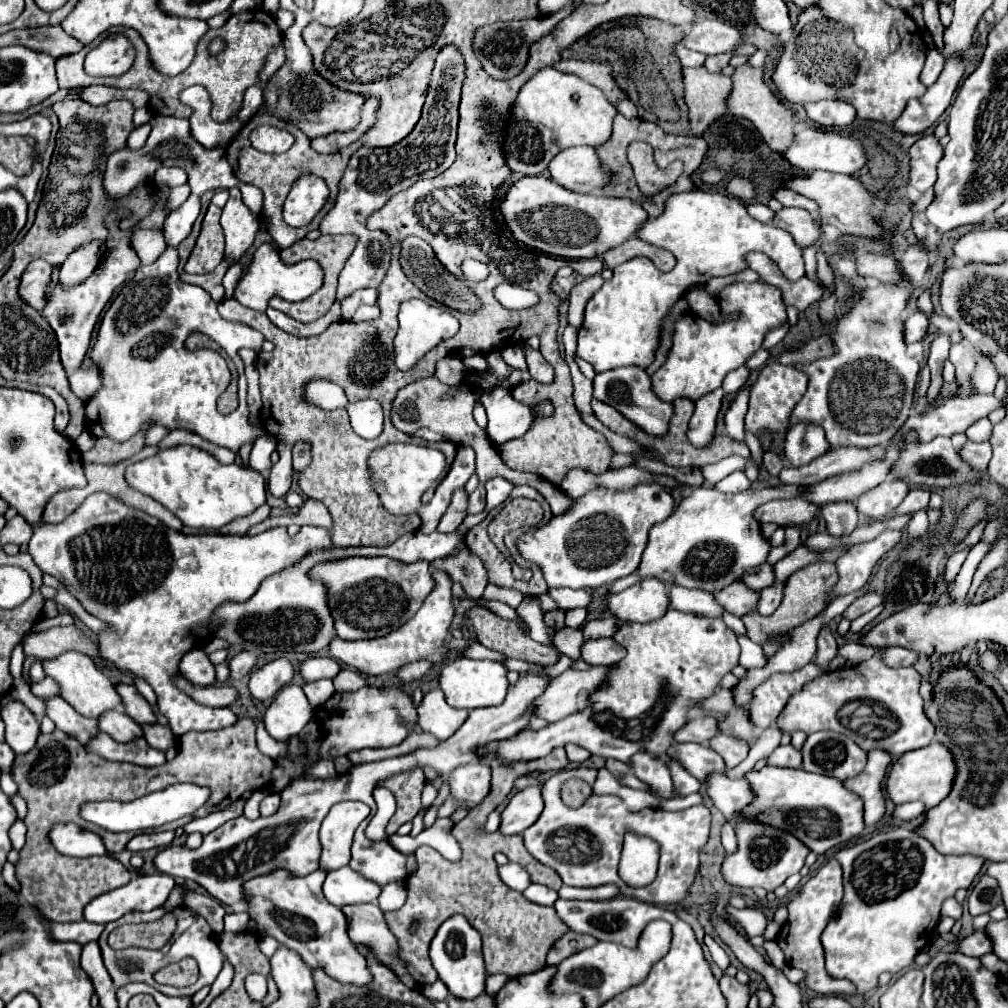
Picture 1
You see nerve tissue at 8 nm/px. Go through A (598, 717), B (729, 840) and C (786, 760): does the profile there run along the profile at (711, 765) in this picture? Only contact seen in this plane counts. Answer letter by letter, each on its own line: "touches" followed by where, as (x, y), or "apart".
A: touches (682, 765)
B: apart
C: apart

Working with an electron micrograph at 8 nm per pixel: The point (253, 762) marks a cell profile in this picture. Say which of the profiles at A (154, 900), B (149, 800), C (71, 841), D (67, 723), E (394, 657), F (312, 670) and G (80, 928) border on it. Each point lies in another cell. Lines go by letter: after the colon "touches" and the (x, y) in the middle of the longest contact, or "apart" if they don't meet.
A: touches (105, 892)
B: touches (137, 798)
C: touches (83, 829)
D: touches (70, 735)
E: apart
F: apart
G: touches (66, 921)

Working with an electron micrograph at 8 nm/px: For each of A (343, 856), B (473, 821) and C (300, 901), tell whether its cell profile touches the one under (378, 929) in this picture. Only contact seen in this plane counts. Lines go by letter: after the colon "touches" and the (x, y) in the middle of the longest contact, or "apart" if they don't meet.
A: apart
B: touches (397, 950)
C: touches (346, 927)

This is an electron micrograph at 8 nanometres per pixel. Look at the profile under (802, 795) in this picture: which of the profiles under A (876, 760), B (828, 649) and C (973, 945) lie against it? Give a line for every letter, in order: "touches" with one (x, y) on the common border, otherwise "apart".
A: touches (859, 799)
B: apart
C: apart

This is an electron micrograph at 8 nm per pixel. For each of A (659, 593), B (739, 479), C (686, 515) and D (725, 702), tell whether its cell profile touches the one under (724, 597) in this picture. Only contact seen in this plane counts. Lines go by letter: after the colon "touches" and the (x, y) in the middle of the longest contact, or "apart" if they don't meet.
A: apart
B: apart
C: touches (726, 585)
D: apart

